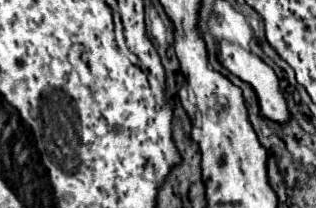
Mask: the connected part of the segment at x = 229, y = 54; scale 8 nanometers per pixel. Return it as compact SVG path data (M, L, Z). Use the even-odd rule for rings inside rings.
M218 41L218 61L238 79L252 85L262 107L260 115L274 123L288 123L290 113L284 105L284 95L280 91L280 79L272 67L268 67L260 57L252 55L248 49L242 49L230 41Z

